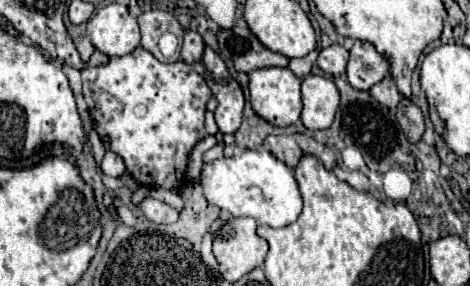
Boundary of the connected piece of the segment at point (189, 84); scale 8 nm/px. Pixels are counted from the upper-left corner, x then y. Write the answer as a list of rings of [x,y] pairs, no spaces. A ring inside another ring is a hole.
[[[140,46],[128,56],[112,56],[102,66],[86,66],[82,94],[94,130],[102,140],[110,140],[110,150],[124,160],[138,184],[182,190],[186,162],[192,148],[204,138],[206,102],[212,98],[196,66],[182,60],[162,64]]]

